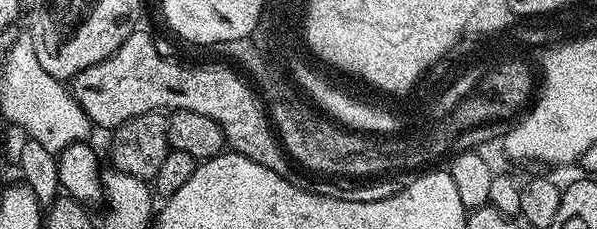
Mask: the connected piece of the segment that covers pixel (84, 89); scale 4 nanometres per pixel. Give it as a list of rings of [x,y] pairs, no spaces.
[[[136,29],[130,34],[128,41],[124,41],[124,45],[120,45],[120,49],[112,53],[112,57],[84,69],[69,84],[71,95],[80,109],[84,109],[95,128],[113,129],[124,125],[124,121],[132,117],[140,117],[149,111],[161,112],[163,109],[195,111],[204,117],[214,115],[219,120],[219,125],[226,127],[223,140],[229,150],[272,169],[300,189],[324,197],[336,197],[340,201],[380,201],[397,193],[396,186],[391,183],[346,192],[339,188],[333,178],[300,173],[289,158],[278,153],[270,132],[266,130],[261,111],[258,111],[257,104],[254,103],[253,95],[242,83],[234,79],[233,75],[226,74],[226,71],[193,71],[185,62],[173,63],[172,60],[165,59],[158,52],[153,37],[142,30]]]

